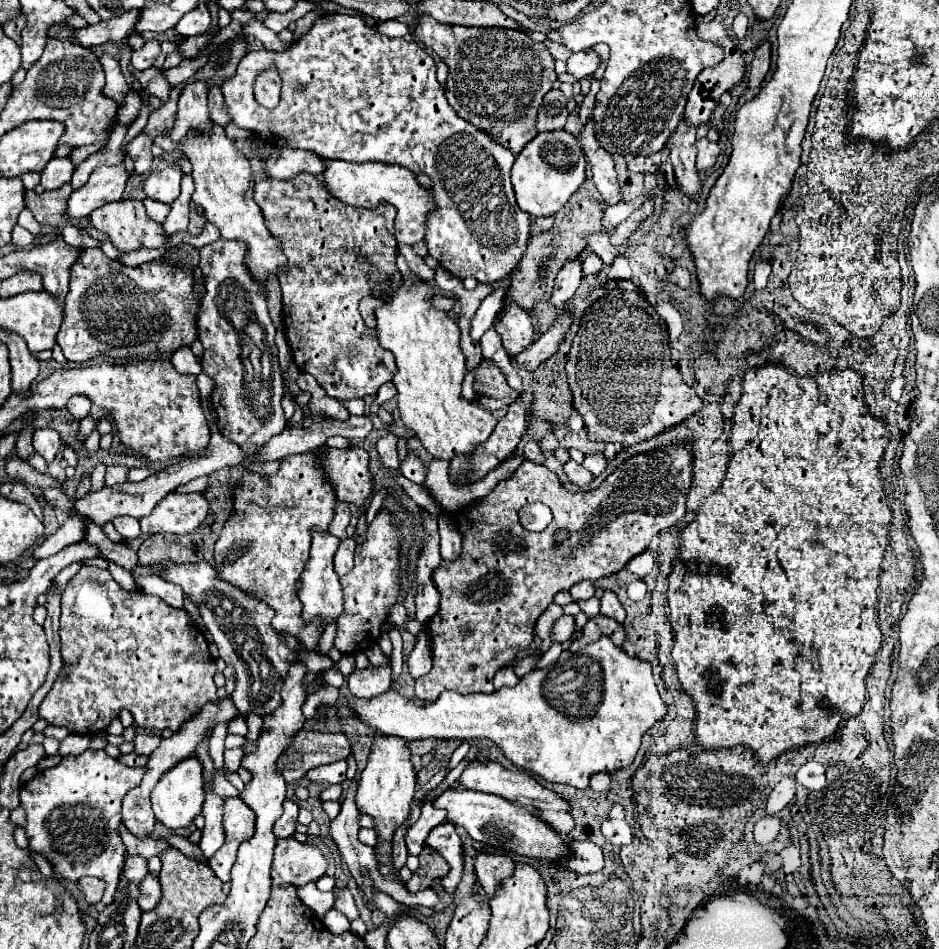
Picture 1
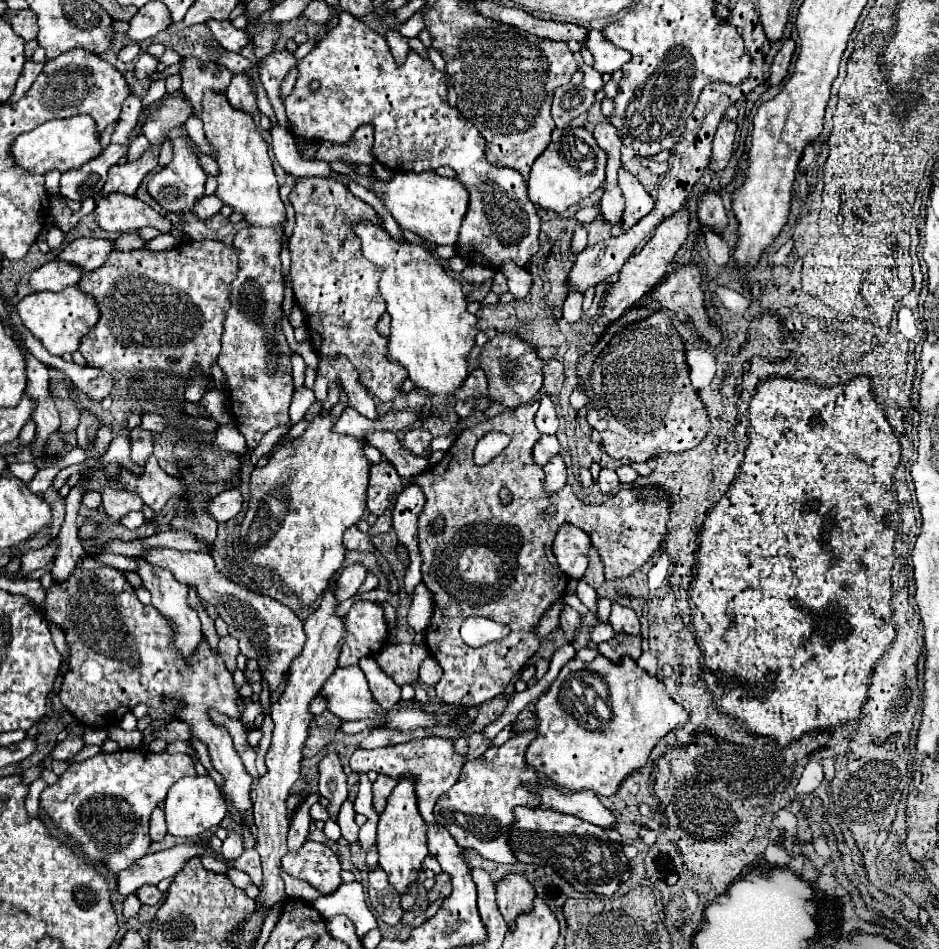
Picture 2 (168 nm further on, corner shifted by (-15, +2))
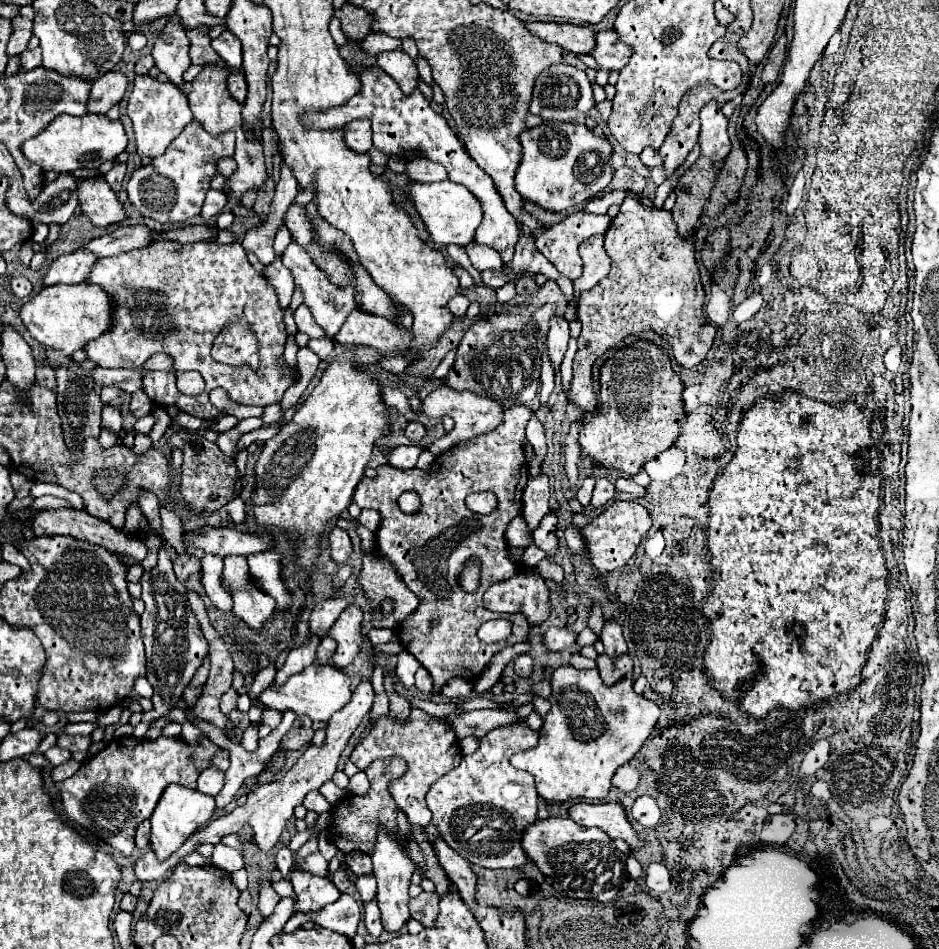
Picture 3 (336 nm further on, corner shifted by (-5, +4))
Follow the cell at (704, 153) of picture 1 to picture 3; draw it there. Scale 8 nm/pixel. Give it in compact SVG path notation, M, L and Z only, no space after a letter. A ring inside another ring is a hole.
M708 102L700 112L700 156L710 158L712 162L722 162L730 152L730 140L726 134L728 120L720 110L718 102Z

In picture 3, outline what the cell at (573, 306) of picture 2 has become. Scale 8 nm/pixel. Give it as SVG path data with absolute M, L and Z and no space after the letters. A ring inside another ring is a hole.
M554 316L550 320L550 332L548 332L548 354L554 370L560 368L560 362L568 348L568 338L570 338L568 320L564 316Z

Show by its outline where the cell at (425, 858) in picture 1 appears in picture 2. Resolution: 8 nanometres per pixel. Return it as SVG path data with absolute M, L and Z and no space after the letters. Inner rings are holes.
M438 874L436 876L436 886L426 894L426 902L428 904L434 904L436 900L446 900L450 894L450 880L448 880L448 874Z

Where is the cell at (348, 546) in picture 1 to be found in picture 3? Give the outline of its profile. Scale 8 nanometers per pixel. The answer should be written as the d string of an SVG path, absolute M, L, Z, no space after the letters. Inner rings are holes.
M334 596L326 598L316 604L310 616L310 632L318 634L320 638L326 636L328 628L334 624L334 620L340 616L340 612L348 606L348 600L344 596Z

